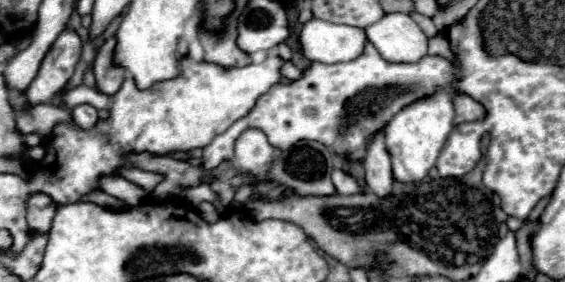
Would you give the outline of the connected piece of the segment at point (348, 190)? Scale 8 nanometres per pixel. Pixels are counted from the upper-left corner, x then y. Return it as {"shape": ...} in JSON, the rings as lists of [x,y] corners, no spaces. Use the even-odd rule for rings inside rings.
{"shape":[[[336,168],[332,172],[332,182],[334,182],[338,194],[360,194],[364,190],[364,186],[360,186],[358,180],[354,176],[350,176],[348,172],[344,172],[342,168]]]}

